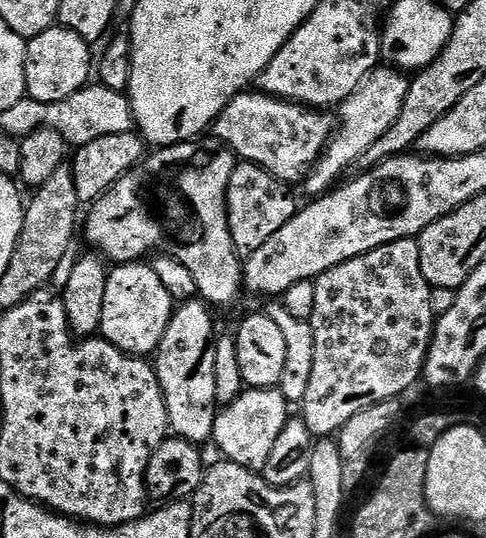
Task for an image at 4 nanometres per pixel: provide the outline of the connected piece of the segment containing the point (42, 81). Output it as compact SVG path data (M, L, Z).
M58 24L25 43L25 93L40 102L67 100L75 92L90 85L94 55L89 55L90 43L84 42L75 32Z

